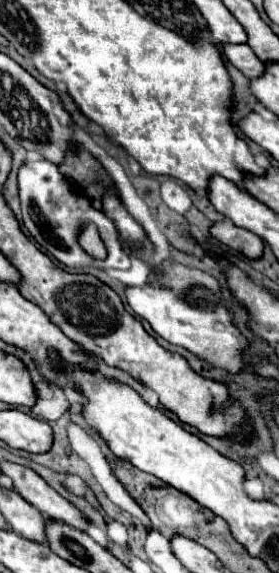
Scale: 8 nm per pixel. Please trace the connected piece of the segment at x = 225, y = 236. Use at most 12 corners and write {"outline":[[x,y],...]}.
{"outline":[[229,219],[211,235],[249,259],[263,255],[263,241]]}

